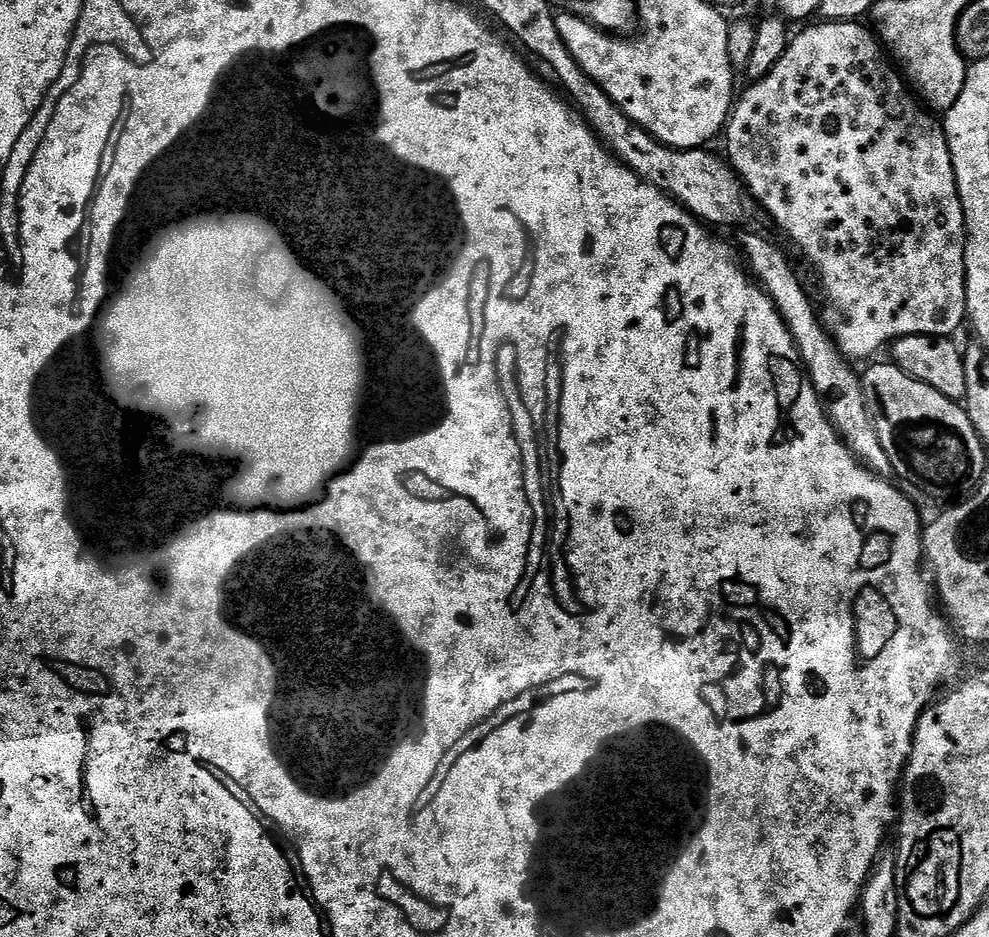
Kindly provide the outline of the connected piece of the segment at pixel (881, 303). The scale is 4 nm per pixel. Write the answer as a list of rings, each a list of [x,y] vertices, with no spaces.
[[[833,20],[831,22],[816,22],[813,28],[804,28],[800,33],[793,35],[788,42],[786,54],[782,54],[782,58],[778,58],[778,62],[774,62],[774,70],[770,70],[770,74],[766,74],[760,80],[753,80],[747,86],[748,89],[739,93],[738,99],[735,101],[732,115],[728,118],[728,127],[726,129],[726,137],[728,136],[728,152],[726,151],[726,159],[741,180],[744,181],[745,187],[752,193],[752,197],[764,209],[768,210],[772,215],[777,226],[796,243],[796,248],[802,255],[808,259],[810,267],[816,271],[816,276],[820,279],[820,284],[824,287],[824,296],[828,299],[828,304],[832,308],[823,309],[822,319],[827,327],[832,339],[836,345],[840,347],[842,355],[848,357],[853,362],[868,362],[873,359],[872,356],[884,343],[895,342],[901,336],[947,336],[951,337],[952,332],[956,332],[960,327],[965,327],[966,317],[968,315],[968,299],[966,298],[966,258],[964,257],[964,242],[966,233],[964,230],[964,207],[960,201],[958,194],[958,182],[954,174],[954,162],[950,154],[950,146],[948,139],[944,133],[944,125],[939,119],[913,93],[910,91],[909,85],[906,83],[905,77],[894,67],[893,61],[886,55],[885,49],[882,47],[881,41],[877,39],[871,31],[868,32],[863,28],[863,23],[849,22],[847,20]]]

